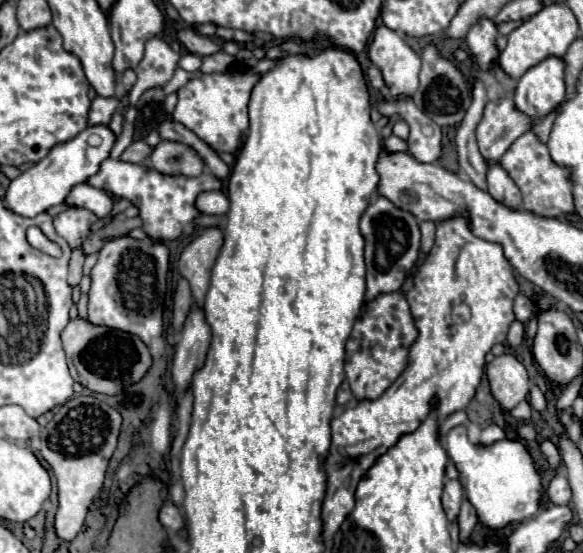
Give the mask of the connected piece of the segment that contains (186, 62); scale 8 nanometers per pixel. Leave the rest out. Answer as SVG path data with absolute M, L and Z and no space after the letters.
M186 53L181 55L181 58L178 62L178 67L187 70L189 72L195 72L200 70L202 60L200 56L196 54Z

